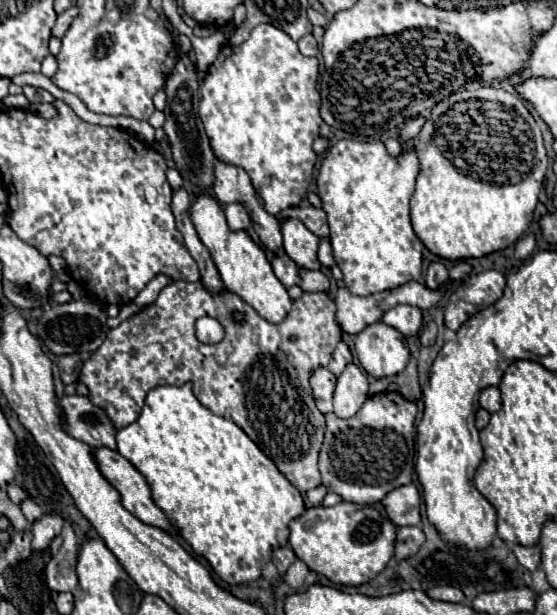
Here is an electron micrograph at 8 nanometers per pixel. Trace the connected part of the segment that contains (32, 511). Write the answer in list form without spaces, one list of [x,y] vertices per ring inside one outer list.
[[[29,497],[21,501],[21,511],[25,513],[25,517],[27,517],[27,519],[29,519],[31,523],[33,523],[35,519],[39,519],[39,517],[43,515],[43,511],[41,511],[41,507],[39,507],[39,505],[37,505],[37,503],[33,501],[33,499],[29,499]]]

